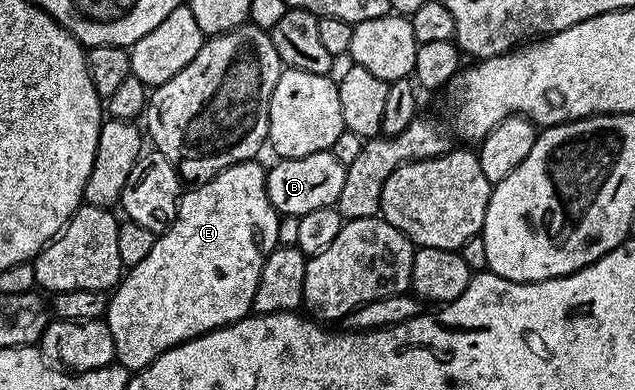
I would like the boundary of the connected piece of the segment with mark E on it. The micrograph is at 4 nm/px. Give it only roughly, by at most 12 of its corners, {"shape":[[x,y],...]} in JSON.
{"shape":[[258,161],[180,197],[110,291],[114,361],[252,313],[281,217]]}

